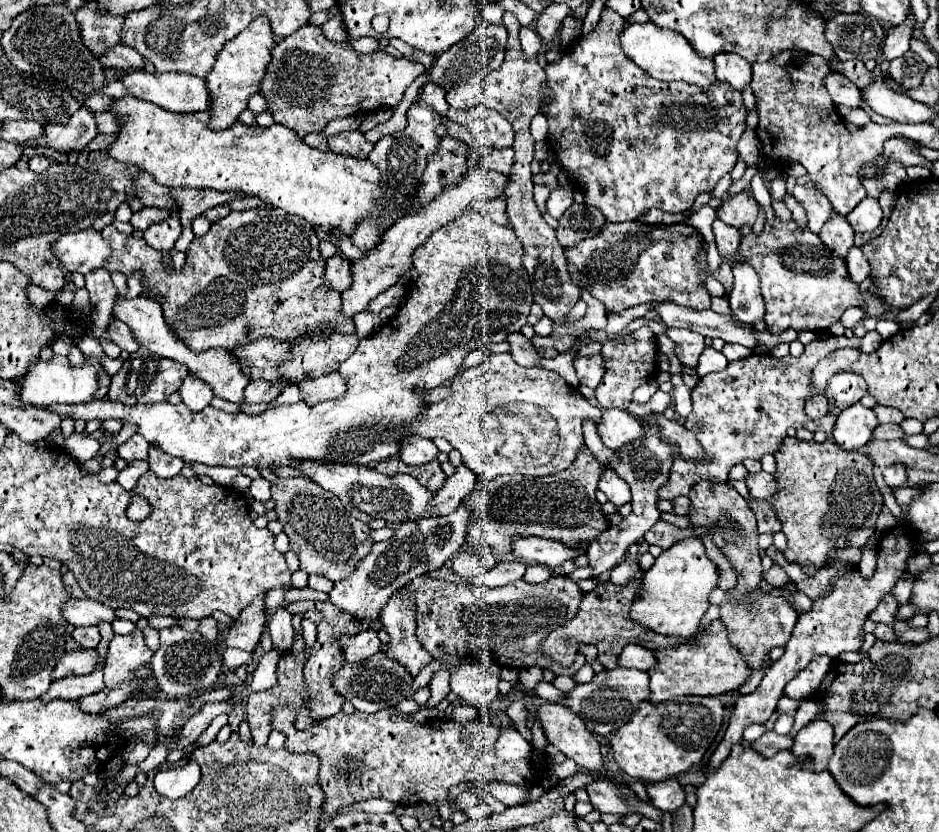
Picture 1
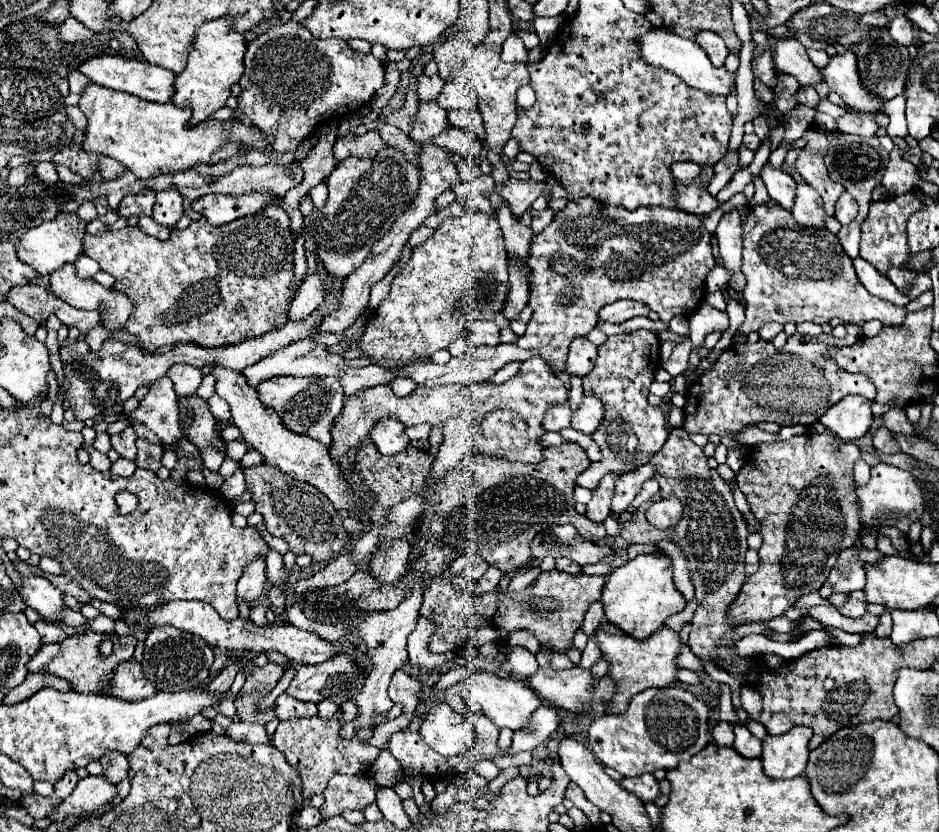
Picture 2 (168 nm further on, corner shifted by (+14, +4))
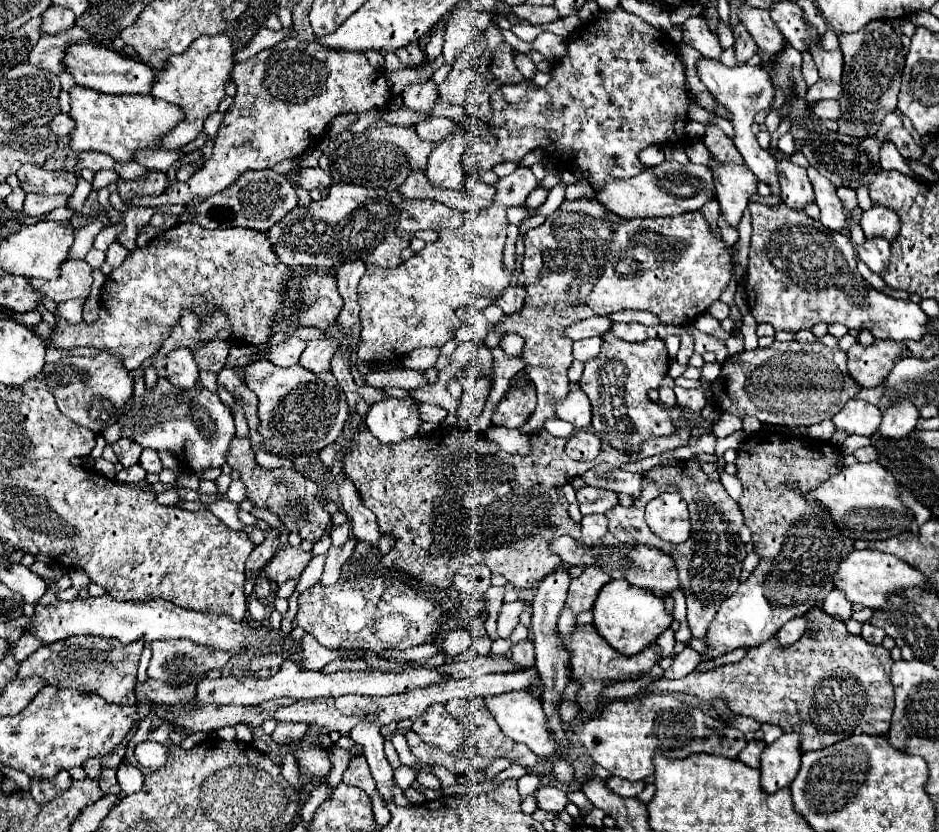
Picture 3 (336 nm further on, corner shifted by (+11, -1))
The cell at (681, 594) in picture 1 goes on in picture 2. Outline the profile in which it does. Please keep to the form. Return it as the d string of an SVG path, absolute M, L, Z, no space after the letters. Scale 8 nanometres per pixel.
M640 554L634 560L628 560L628 564L616 568L604 586L600 602L604 606L606 620L636 640L646 640L668 616L684 610L686 606L686 600L672 582L672 560L658 554Z

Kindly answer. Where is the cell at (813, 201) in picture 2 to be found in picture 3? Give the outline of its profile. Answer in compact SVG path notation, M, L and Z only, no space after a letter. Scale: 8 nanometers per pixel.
M781 159L777 171L779 171L779 183L781 183L781 199L785 205L797 211L805 211L807 205L815 203L813 185L803 167L797 167Z

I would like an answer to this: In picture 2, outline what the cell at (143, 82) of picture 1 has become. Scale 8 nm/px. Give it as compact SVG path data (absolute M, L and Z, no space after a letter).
M102 54L102 56L88 58L86 62L80 64L78 70L84 76L88 76L90 82L94 82L98 86L106 86L106 88L112 88L112 90L128 92L128 94L134 94L134 96L138 96L142 100L168 102L170 96L174 94L174 72L170 72L170 70L166 70L162 66L146 64L144 60L122 56L122 54Z

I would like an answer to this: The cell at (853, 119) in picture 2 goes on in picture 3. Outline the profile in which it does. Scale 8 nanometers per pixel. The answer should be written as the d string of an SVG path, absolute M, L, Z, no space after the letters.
M825 99L825 101L817 101L813 105L813 113L819 115L821 119L839 119L839 101L833 99Z

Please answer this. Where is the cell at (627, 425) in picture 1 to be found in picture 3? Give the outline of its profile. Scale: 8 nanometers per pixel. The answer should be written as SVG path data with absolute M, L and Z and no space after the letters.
M573 387L567 395L565 401L559 401L555 405L555 413L559 419L569 421L573 427L577 429L585 429L591 427L591 405L589 405L589 397L585 397L585 393L579 387Z

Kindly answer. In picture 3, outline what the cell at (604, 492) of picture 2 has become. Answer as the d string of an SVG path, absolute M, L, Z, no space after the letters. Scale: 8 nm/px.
M589 515L583 517L581 521L581 541L585 545L597 545L601 541L601 537L605 537L609 531L609 521L607 517L601 515Z

